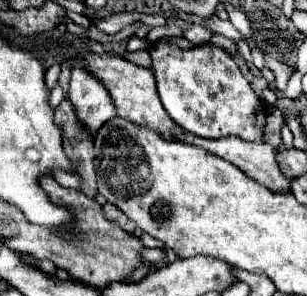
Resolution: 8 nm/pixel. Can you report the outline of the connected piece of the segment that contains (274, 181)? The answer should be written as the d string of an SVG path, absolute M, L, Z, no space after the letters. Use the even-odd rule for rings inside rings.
M176 129L174 135L176 135L176 139L184 141L184 143L202 147L202 149L206 149L206 151L210 151L210 153L214 153L214 155L218 155L218 157L230 161L230 163L234 163L234 165L240 167L246 175L250 175L252 179L256 179L258 183L266 185L266 187L272 189L272 191L278 191L278 193L282 193L282 195L290 191L290 179L284 177L284 173L280 171L280 165L278 165L278 161L276 161L278 149L272 147L272 145L268 145L268 143L248 143L248 141L244 141L244 139L238 139L238 137L204 139L204 137L196 137L196 135L192 135L192 133L184 131L184 129Z

